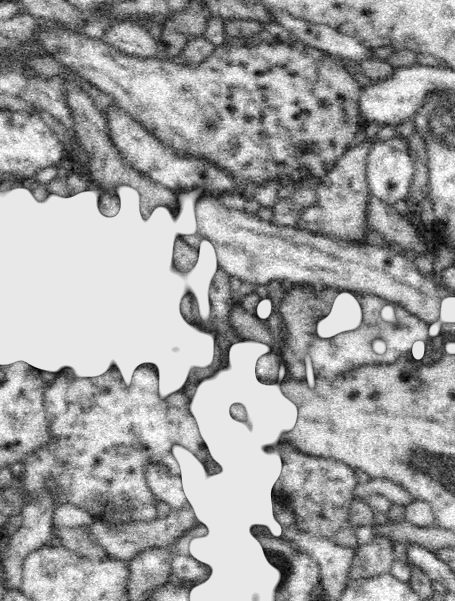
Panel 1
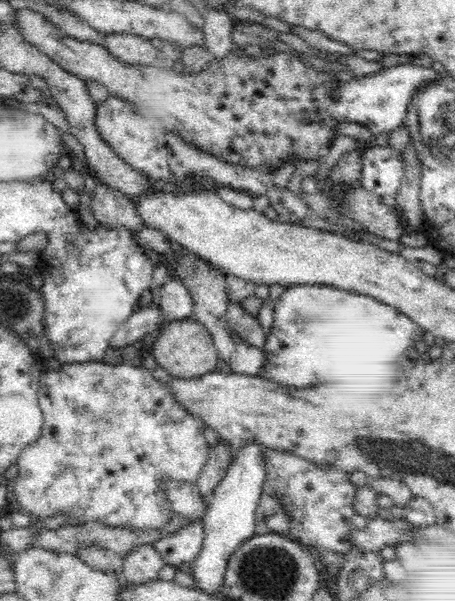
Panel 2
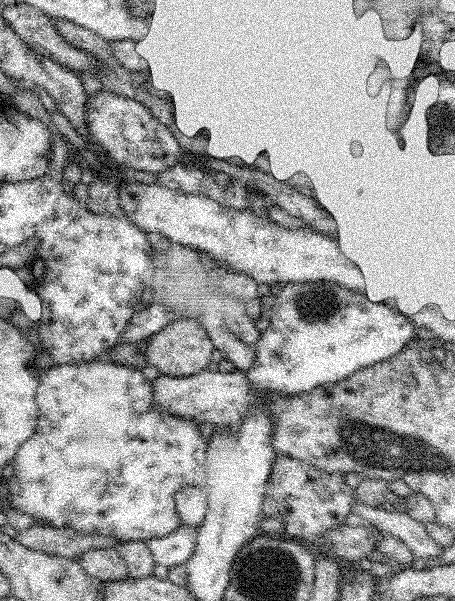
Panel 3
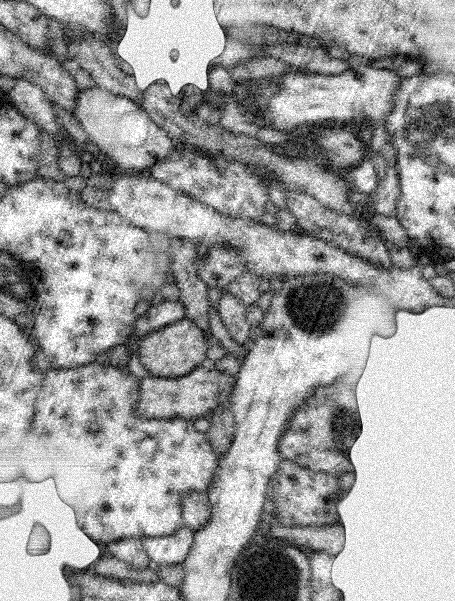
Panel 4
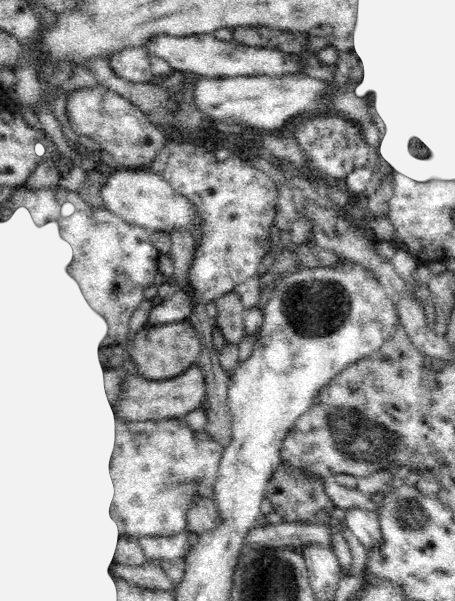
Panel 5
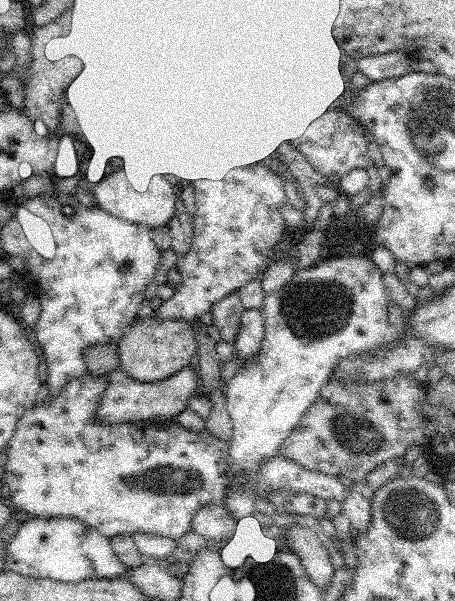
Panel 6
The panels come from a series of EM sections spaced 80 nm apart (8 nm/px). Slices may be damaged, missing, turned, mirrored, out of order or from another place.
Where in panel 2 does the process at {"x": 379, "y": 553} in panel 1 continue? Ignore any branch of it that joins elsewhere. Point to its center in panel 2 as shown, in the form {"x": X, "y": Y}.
{"x": 362, "y": 569}

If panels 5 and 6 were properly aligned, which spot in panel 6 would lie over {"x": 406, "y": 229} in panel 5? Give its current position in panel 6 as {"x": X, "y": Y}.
{"x": 406, "y": 229}

